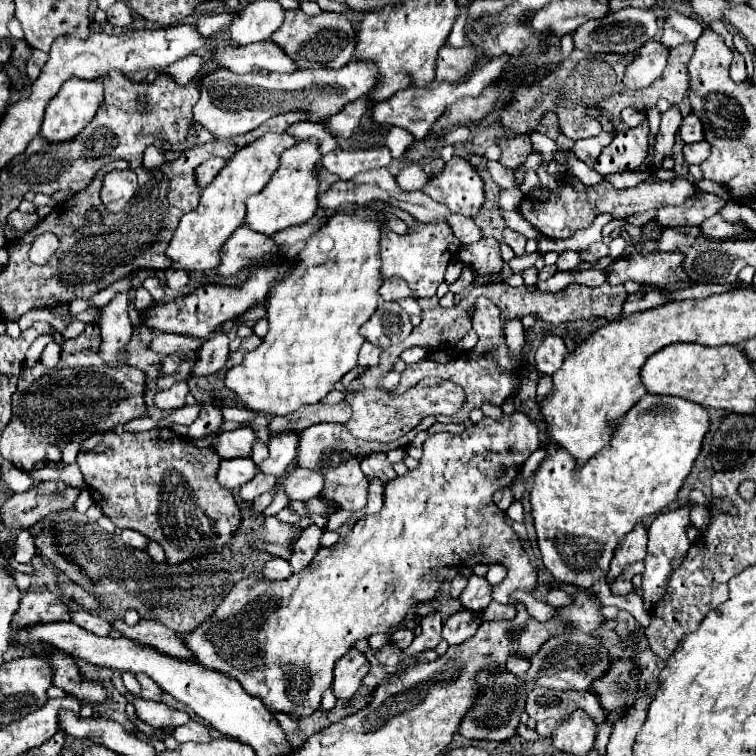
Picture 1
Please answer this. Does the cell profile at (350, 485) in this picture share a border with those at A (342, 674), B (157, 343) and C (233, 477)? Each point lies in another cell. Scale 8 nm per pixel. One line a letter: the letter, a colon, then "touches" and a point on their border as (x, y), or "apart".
A: apart
B: apart
C: apart

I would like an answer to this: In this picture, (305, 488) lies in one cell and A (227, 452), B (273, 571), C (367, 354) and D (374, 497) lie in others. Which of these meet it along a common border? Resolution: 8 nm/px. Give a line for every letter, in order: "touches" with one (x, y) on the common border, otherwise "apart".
A: apart
B: apart
C: apart
D: apart

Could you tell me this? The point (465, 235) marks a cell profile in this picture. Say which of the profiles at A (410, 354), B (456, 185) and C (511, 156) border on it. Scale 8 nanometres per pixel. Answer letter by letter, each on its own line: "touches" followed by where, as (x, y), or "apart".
A: apart
B: touches (459, 213)
C: apart

